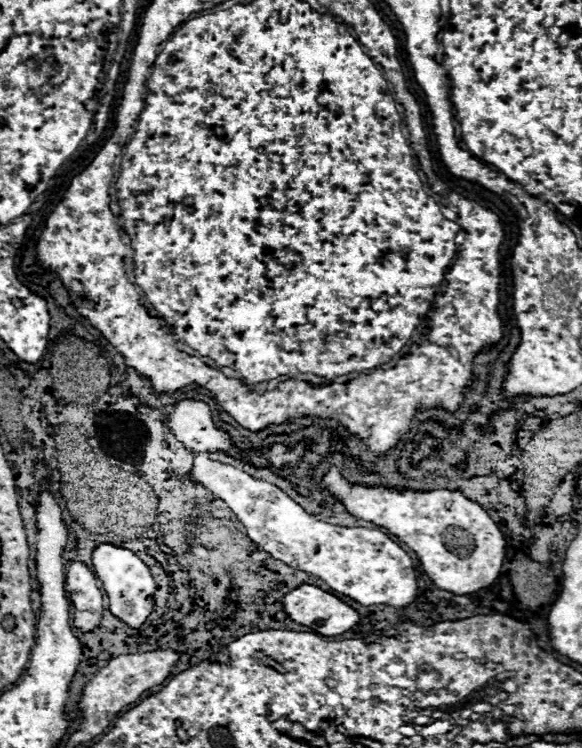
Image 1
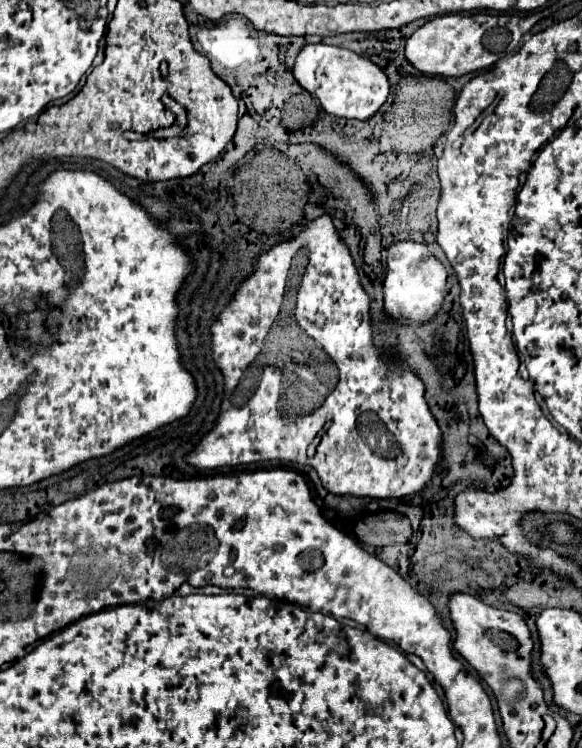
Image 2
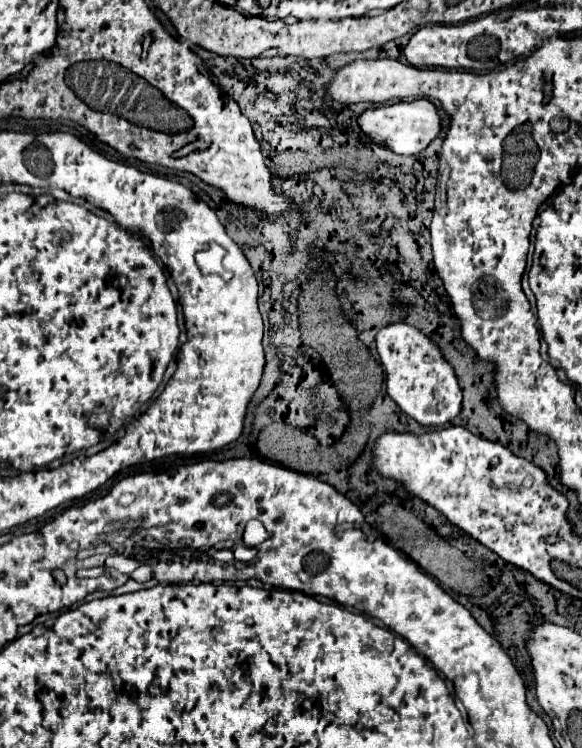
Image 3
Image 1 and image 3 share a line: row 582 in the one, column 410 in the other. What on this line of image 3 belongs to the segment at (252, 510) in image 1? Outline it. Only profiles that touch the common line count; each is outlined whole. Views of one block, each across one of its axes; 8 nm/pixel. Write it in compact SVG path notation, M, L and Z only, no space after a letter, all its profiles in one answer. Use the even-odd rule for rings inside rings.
M404 322L382 328L376 336L380 362L386 370L388 396L422 426L442 426L458 416L462 406L462 390L452 366L444 360L438 346L418 328Z

